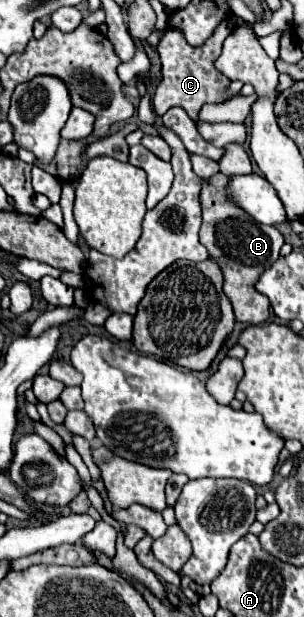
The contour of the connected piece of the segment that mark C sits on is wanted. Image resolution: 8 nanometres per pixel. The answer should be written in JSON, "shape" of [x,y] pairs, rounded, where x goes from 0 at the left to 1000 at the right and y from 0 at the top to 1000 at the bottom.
{"shape":[[[757,31],[757,37],[730,37],[711,57],[697,57],[697,63],[684,63],[664,76],[625,76],[612,63],[586,57],[586,50],[546,47],[546,57],[520,70],[520,89],[533,99],[533,135],[513,141],[500,160],[513,186],[539,186],[559,173],[599,173],[638,196],[651,196],[651,180],[671,167],[743,164],[737,141],[757,135],[757,128],[704,109],[704,96],[717,96],[717,89],[727,88],[737,63],[763,53],[770,41],[776,31]]]}

